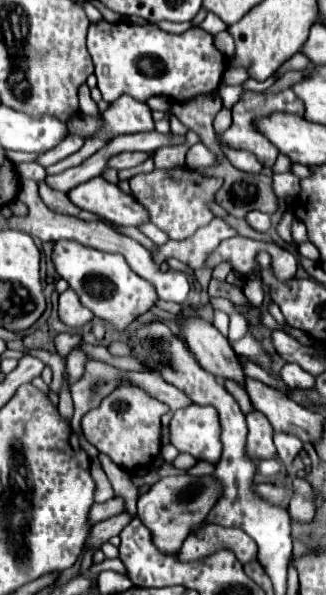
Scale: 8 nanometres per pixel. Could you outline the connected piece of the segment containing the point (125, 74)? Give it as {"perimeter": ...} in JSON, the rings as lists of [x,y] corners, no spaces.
{"perimeter":[[[101,21],[89,27],[87,47],[95,63],[97,87],[107,103],[121,95],[131,95],[139,101],[147,101],[153,95],[189,101],[199,93],[215,93],[227,69],[225,57],[213,45],[213,35],[203,29],[187,29],[181,35],[173,35],[149,23],[129,25]]]}

